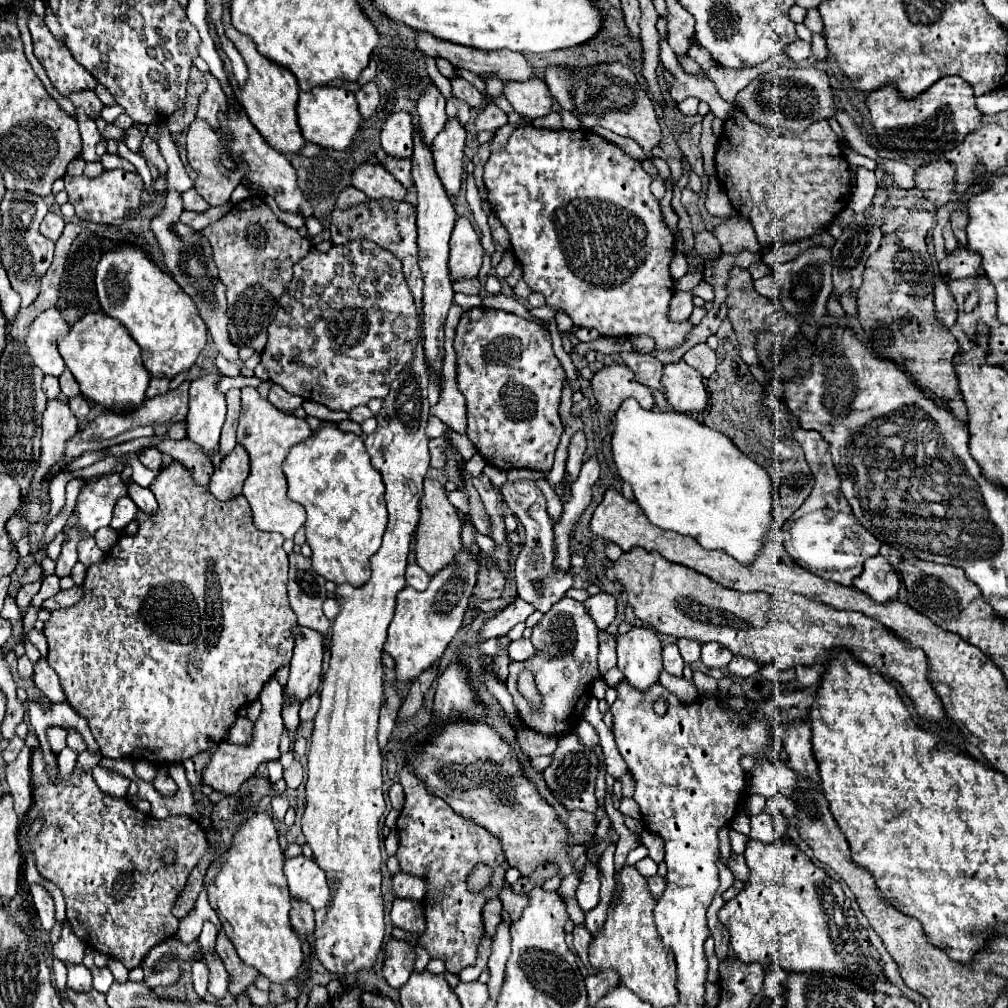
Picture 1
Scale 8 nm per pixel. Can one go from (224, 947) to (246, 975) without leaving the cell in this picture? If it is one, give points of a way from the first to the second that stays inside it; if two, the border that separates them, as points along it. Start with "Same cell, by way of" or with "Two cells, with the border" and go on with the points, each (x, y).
Same cell, by way of (234, 961)

